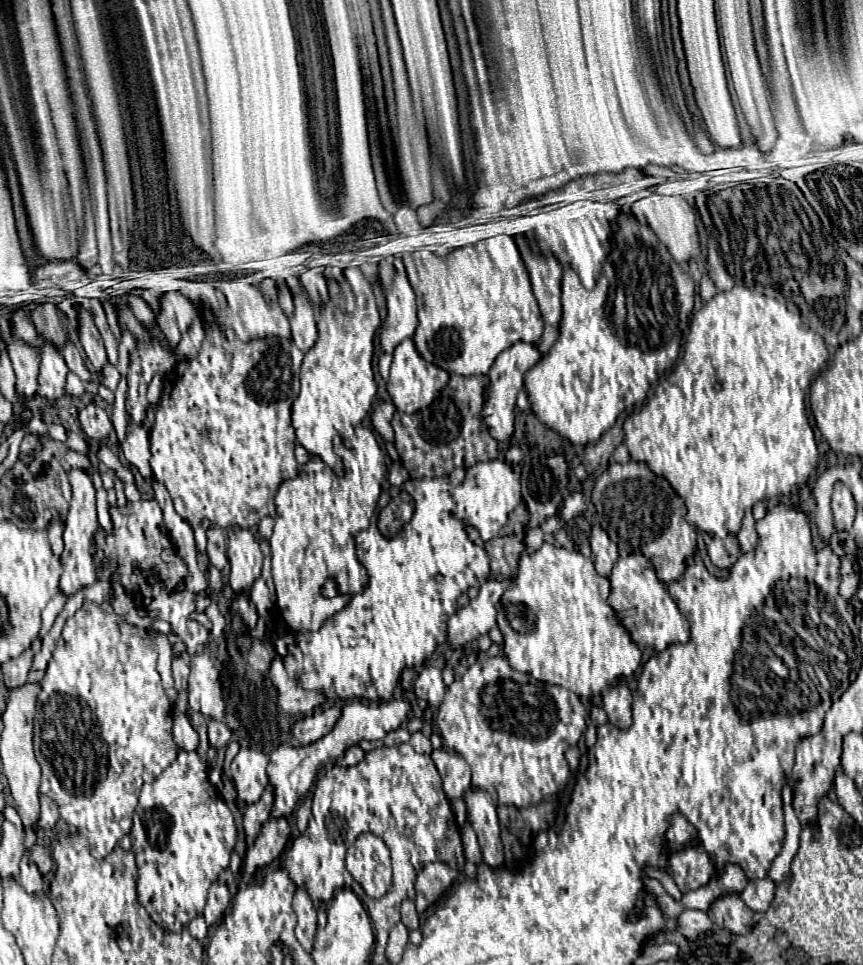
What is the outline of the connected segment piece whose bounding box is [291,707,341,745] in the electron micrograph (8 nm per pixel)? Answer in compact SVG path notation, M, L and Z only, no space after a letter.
M329 707L327 711L319 711L311 717L305 717L305 719L299 719L295 725L293 725L293 737L299 741L297 745L309 745L321 737L325 737L333 725L337 723L341 711L339 707Z

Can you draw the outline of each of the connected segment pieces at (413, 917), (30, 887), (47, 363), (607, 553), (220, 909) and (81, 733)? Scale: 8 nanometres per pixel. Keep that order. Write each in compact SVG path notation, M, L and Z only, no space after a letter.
M405 901L401 905L401 923L413 931L413 929L419 929L419 917L417 917L417 911L415 911L414 901Z
M27 853L23 855L19 867L21 867L21 873L19 873L19 879L17 881L21 883L21 887L27 893L41 893L43 891L43 877L37 871L37 867L29 863L29 855Z
M45 343L41 349L41 373L39 373L39 391L37 395L47 401L57 401L65 395L65 377L69 369L63 355L51 343Z
M593 525L591 549L593 549L595 571L601 577L609 577L613 563L617 561L617 545L607 537L607 533L601 529L601 525Z
M215 882L211 885L202 913L209 927L216 924L222 918L231 899L232 895L226 885L221 885L219 882Z
M85 601L81 609L67 619L51 665L47 665L41 681L33 735L35 757L43 771L39 793L49 795L57 803L65 823L89 839L91 853L97 859L109 855L119 839L131 831L131 815L137 807L143 780L152 783L164 768L147 763L143 775L145 743L159 735L161 741L167 741L165 735L171 735L173 729L171 701L163 691L155 663L157 651L143 629L123 622L115 613L105 613L97 603Z

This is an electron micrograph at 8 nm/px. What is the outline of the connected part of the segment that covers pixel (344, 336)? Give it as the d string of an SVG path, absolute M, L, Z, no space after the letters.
M339 285L331 289L331 301L323 305L317 323L319 337L303 357L301 363L301 391L291 407L291 427L295 429L295 445L307 449L309 455L321 457L339 477L345 473L341 457L333 451L333 439L341 437L343 445L351 449L353 429L369 413L377 393L373 377L373 335L381 323L373 293L367 285L365 301L345 299Z

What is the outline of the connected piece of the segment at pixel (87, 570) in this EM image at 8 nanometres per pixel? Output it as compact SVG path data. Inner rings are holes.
M69 471L69 483L73 487L73 499L71 499L71 509L65 519L65 529L63 529L63 543L65 549L61 553L61 565L63 565L63 575L59 581L59 591L63 595L73 595L83 587L91 587L97 581L97 569L95 569L95 557L91 553L91 543L97 533L97 513L95 513L95 489L91 483L91 477L85 471Z

